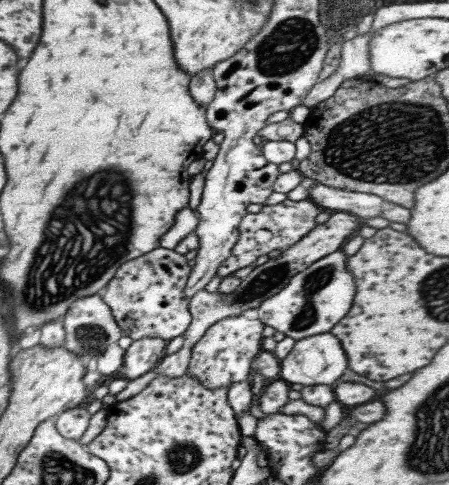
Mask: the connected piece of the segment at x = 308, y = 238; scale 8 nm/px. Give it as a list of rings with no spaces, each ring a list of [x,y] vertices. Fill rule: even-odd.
[[[335,212],[326,219],[322,224],[314,225],[312,230],[308,231],[306,235],[302,236],[298,242],[292,244],[288,248],[280,251],[280,254],[274,258],[267,259],[266,262],[259,266],[254,266],[251,272],[240,279],[240,283],[236,285],[236,289],[232,292],[220,293],[220,291],[207,292],[205,289],[196,291],[190,297],[188,304],[188,312],[191,316],[191,322],[186,328],[184,342],[178,352],[165,355],[163,360],[152,370],[146,372],[145,375],[140,376],[137,380],[128,381],[126,387],[120,390],[115,395],[115,403],[119,401],[129,400],[132,396],[136,396],[141,392],[153,379],[158,375],[168,375],[169,377],[178,377],[185,373],[190,361],[191,351],[204,332],[216,322],[228,317],[238,316],[248,310],[248,308],[256,308],[262,300],[267,297],[274,296],[274,293],[286,286],[287,281],[297,272],[302,272],[302,269],[310,266],[315,260],[324,258],[327,254],[337,251],[341,248],[341,244],[350,236],[354,235],[356,230],[361,226],[361,219],[356,215],[348,212]]]

